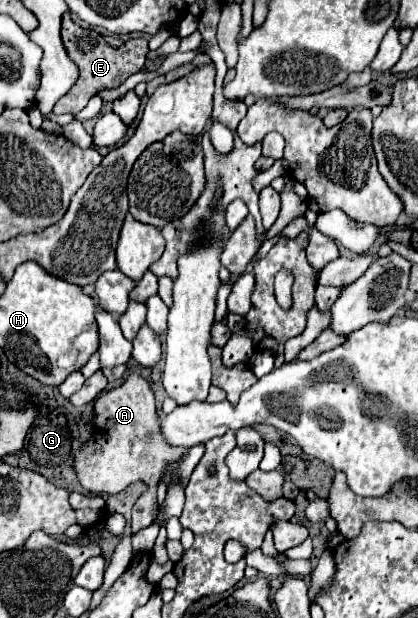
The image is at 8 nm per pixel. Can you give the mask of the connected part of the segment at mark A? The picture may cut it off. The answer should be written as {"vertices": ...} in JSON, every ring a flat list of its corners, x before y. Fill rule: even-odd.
{"vertices":[[130,374,122,386,100,396,94,410,98,428,96,440,88,440,86,448,76,452,74,468,82,486,92,494,118,494,136,480,144,480,148,484,148,492,144,492,133,506,131,528,135,534,137,527,146,528,157,518,156,484,166,466,176,462,186,450,184,447,172,447,162,438,154,394,140,374]]}

